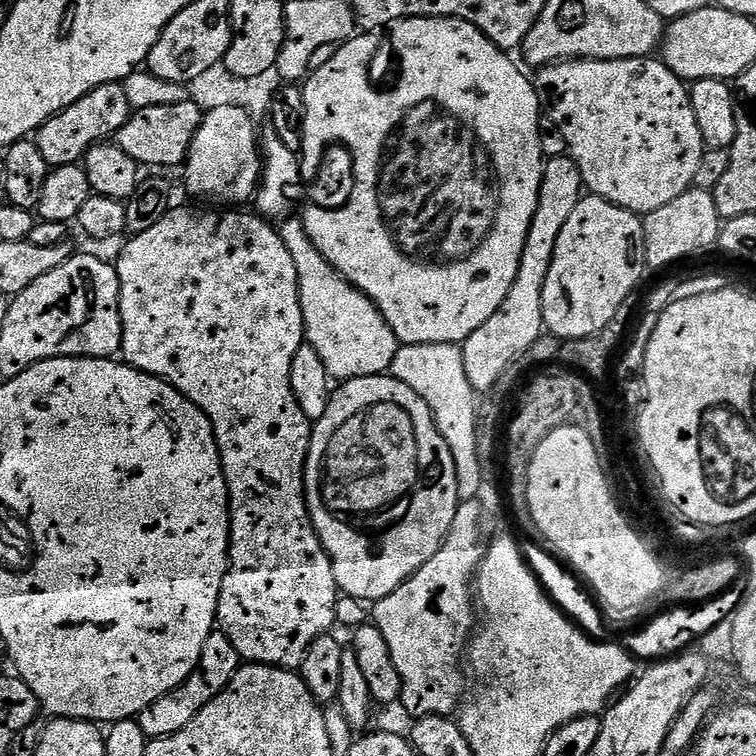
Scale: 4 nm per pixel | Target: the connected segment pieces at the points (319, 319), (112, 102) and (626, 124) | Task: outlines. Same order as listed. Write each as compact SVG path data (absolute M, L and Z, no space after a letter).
M285 219L279 225L278 231L286 242L286 250L290 250L290 258L294 258L294 270L298 270L298 290L306 343L314 346L314 350L318 350L333 381L343 382L354 378L385 375L392 367L398 347L394 330L386 322L386 318L382 318L378 306L374 306L371 298L358 291L348 279L338 274L338 270L334 270L334 266L330 266L330 262L326 262L326 258L322 258L322 254L306 234L303 219L292 219Z
M123 83L103 84L50 117L41 128L36 129L34 139L49 169L80 164L95 144L111 141L116 132L126 126L133 111Z
M641 58L638 60L566 60L559 64L549 64L547 68L539 69L535 73L534 83L536 92L540 96L543 111L553 120L555 131L566 138L568 147L567 155L578 166L578 170L584 179L584 187L591 195L600 196L603 200L609 200L612 204L622 206L626 210L637 214L647 214L658 210L658 206L666 206L666 202L674 202L681 194L688 191L694 185L694 173L698 171L698 165L702 163L702 154L705 152L702 130L698 130L698 122L694 118L694 106L689 89L685 81L675 76L663 59Z

